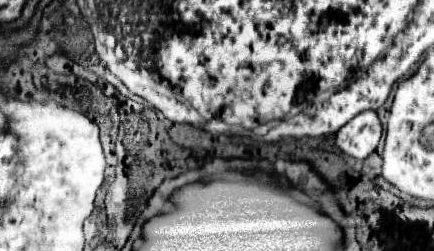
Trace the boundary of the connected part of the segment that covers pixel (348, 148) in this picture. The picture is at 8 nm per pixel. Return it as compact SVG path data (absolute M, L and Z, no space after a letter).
M362 112L342 130L338 130L336 146L342 150L342 154L352 156L356 160L364 160L376 150L380 136L382 126L376 112Z

